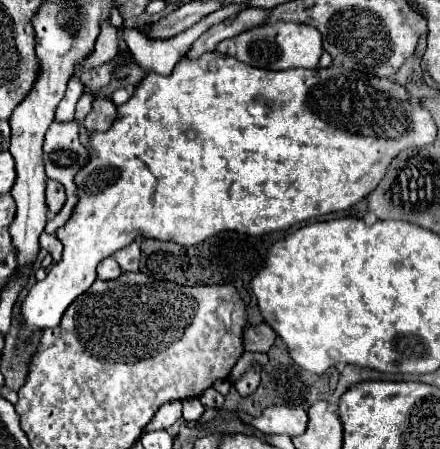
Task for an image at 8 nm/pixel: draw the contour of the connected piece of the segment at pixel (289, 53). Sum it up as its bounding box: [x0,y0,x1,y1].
[216,22,322,70]

